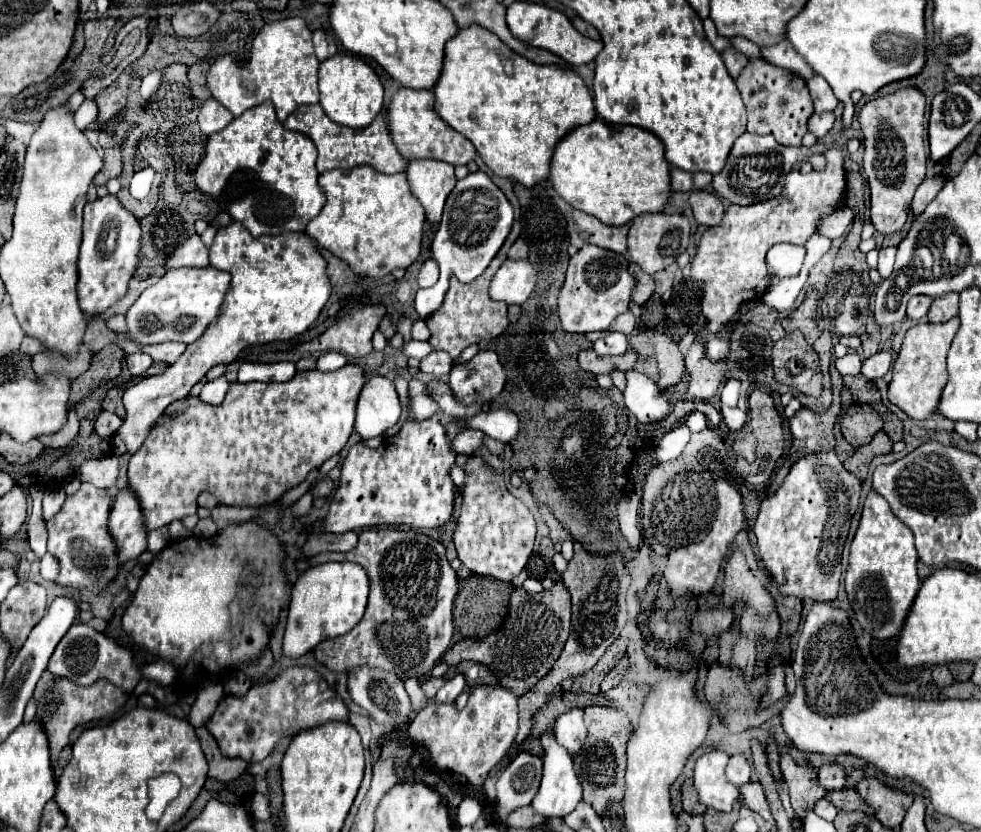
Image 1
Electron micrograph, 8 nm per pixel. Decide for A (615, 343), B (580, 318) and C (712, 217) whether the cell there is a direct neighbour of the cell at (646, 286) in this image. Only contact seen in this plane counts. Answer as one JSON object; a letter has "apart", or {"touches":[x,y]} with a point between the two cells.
{"A":"apart","B":{"touches":[633,278]},"C":"apart"}

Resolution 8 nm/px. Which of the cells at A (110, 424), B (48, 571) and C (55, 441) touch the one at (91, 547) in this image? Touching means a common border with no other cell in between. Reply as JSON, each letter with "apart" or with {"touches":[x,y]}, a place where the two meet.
{"A":"apart","B":{"touches":[56,561]},"C":"apart"}

